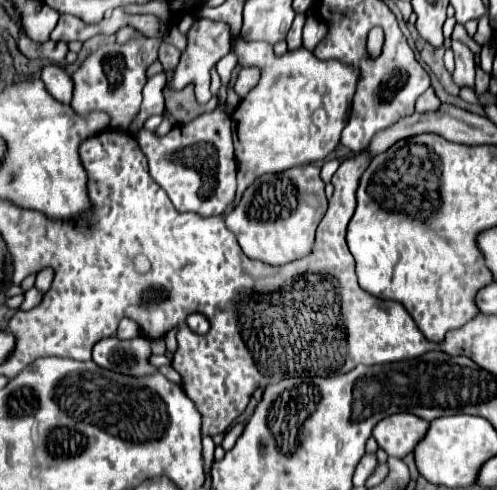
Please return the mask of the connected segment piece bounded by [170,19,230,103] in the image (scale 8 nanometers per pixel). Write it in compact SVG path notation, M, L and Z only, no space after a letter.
M196 19L196 25L192 25L192 29L188 31L188 47L180 57L180 63L176 67L174 79L170 83L172 89L184 89L186 85L194 85L196 87L196 99L198 103L206 103L210 101L212 93L210 93L210 69L230 51L230 27L222 21L210 21L210 19Z

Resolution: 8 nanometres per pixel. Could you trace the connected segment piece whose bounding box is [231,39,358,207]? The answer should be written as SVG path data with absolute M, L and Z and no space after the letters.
M238 39L236 55L242 67L260 67L262 77L231 115L238 169L238 191L232 207L238 205L242 193L256 177L322 161L332 153L346 125L350 99L354 97L358 81L358 71L354 71L354 67L346 67L346 63L338 61L314 59L306 49L294 51L294 57L292 53L286 53L286 57L272 57L272 47L264 43L242 43L242 39Z

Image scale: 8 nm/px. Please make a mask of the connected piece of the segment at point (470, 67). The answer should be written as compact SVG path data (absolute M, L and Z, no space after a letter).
M452 41L452 51L456 57L456 69L454 69L454 83L462 87L474 89L474 55L472 51L458 41Z

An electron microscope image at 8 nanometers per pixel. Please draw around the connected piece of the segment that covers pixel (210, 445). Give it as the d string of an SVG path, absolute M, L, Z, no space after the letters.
M204 435L202 445L204 445L204 461L206 461L206 473L208 473L210 467L212 467L212 461L214 461L214 441L212 441L212 437Z

